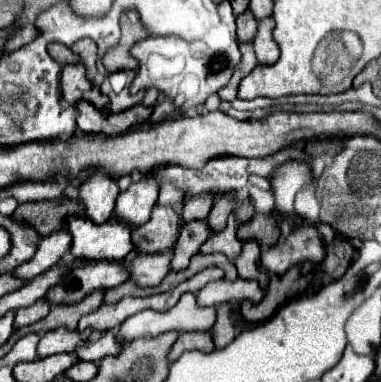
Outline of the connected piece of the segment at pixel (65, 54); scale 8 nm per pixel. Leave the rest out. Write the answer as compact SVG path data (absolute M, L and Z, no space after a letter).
M51 43L51 45L47 47L47 51L49 51L49 55L51 55L57 63L61 63L61 65L79 61L79 55L75 55L69 47L65 47L65 45L61 45L61 43Z

